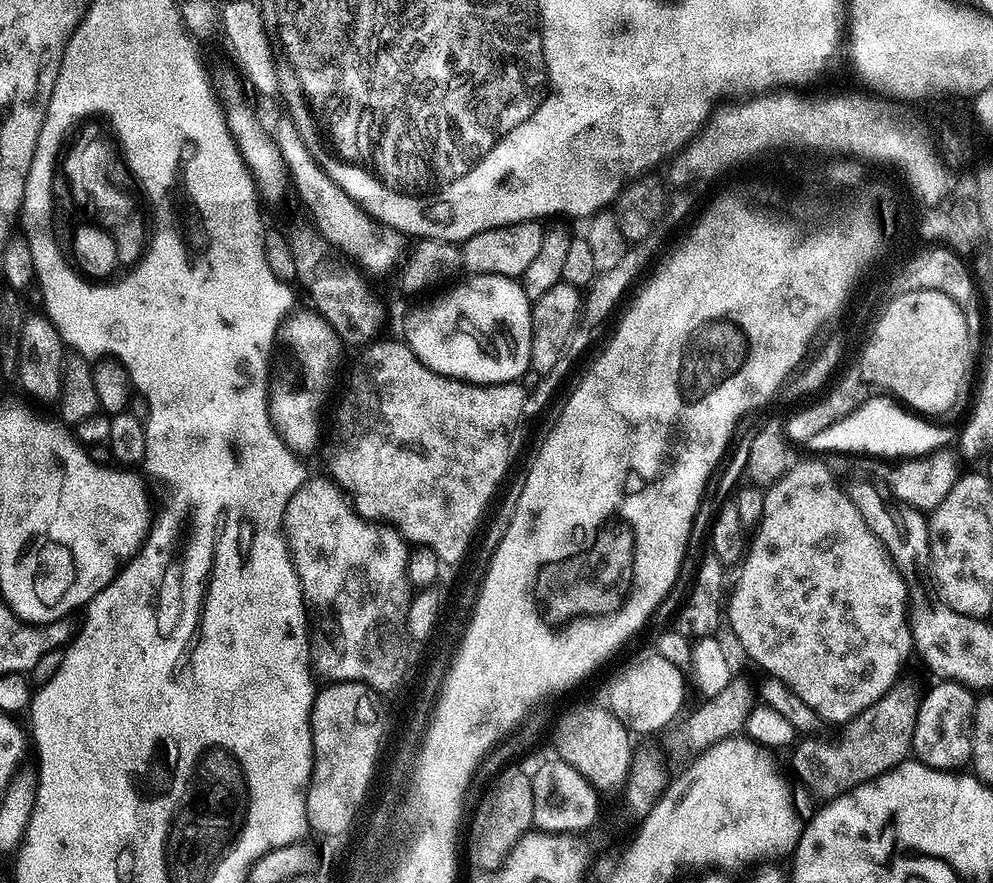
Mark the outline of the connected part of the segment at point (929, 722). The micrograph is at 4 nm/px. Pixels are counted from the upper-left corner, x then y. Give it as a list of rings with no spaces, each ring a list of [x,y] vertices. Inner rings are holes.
[[[941,679],[919,701],[920,709],[914,726],[912,752],[915,759],[944,772],[960,770],[972,759],[972,719],[977,697],[973,689],[957,680]]]

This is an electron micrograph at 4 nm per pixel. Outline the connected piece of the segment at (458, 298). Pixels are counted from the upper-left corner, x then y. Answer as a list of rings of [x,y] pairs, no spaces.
[[[469,275],[468,280],[414,309],[404,320],[402,338],[428,369],[469,384],[519,381],[531,367],[532,304],[515,277]]]

